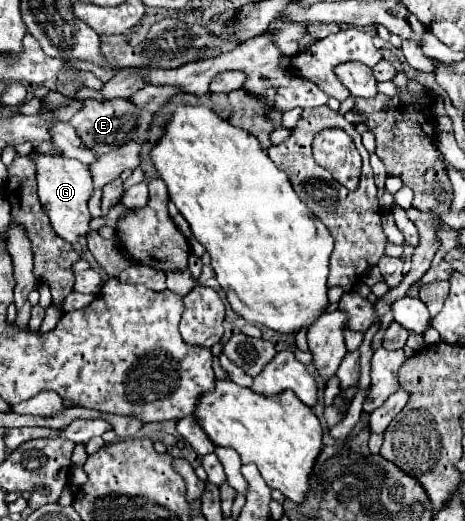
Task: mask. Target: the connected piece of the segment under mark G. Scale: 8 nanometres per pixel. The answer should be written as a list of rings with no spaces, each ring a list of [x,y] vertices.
[[[35,154],[33,160],[37,162],[39,202],[45,208],[55,234],[65,238],[69,244],[77,244],[79,236],[87,236],[91,232],[89,222],[93,216],[89,214],[87,202],[93,196],[93,180],[89,176],[89,170],[83,164],[79,164],[77,160],[65,158],[61,154],[55,154],[55,156]]]

